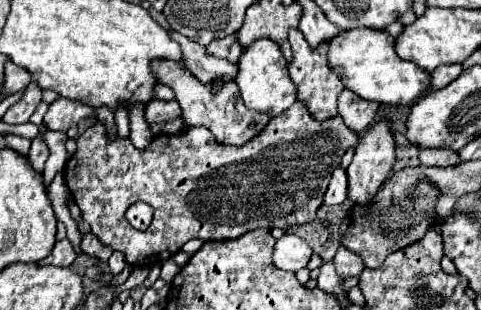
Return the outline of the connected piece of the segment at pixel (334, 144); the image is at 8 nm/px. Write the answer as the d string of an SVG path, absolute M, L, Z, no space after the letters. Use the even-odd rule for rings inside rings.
M299 101L295 105L289 107L289 111L277 115L271 119L271 123L265 127L265 131L261 135L257 135L255 139L247 141L243 147L233 147L233 145L223 145L219 143L213 133L209 133L209 129L205 127L189 127L187 131L181 131L177 135L157 135L153 137L151 145L145 149L145 151L139 151L133 147L133 143L129 139L115 139L115 141L109 141L105 137L105 127L101 123L95 123L93 127L89 127L83 135L77 137L77 151L73 153L73 157L67 161L67 169L65 169L65 183L73 195L73 201L79 205L81 209L81 217L91 225L91 233L99 237L99 241L115 251L121 251L127 259L129 265L151 265L151 263L161 263L169 257L173 257L189 239L207 239L207 241L223 241L223 239L237 239L239 235L251 231L251 229L257 229L257 227L263 227L263 229L275 229L275 227L281 227L281 229L287 229L291 225L305 225L305 223L311 223L317 215L317 209L321 207L323 203L323 195L325 195L325 189L329 185L329 177L331 177L331 171L341 163L341 157L343 153L349 149L349 147L355 147L355 143L359 141L359 135L355 135L351 129L345 127L345 123L341 121L341 117L335 117L331 121L315 121L309 113L307 113L307 107L301 105ZM135 201L145 201L149 203L153 209L155 209L155 215L153 215L153 221L149 225L147 231L137 231L129 225L129 221L125 219L125 211L135 203Z

